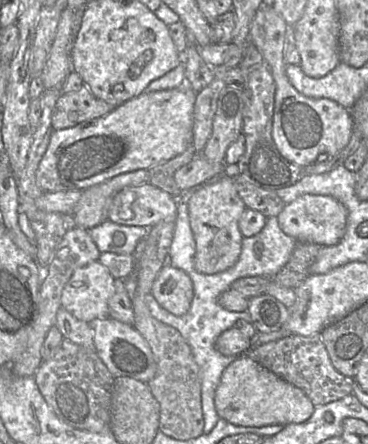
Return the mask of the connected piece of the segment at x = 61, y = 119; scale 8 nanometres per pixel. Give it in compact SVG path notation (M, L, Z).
M83 84L77 92L62 93L53 109L51 124L54 130L72 128L114 109L111 104L96 98Z

